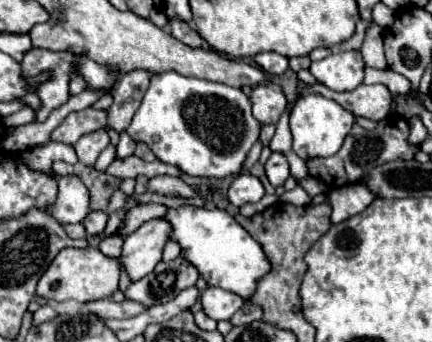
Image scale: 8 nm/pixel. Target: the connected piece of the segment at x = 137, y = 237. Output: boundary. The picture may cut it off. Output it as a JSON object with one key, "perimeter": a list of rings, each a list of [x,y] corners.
{"perimeter":[[[152,219],[126,237],[120,261],[132,281],[152,273],[162,261],[164,245],[170,239],[172,225],[166,219]]]}

